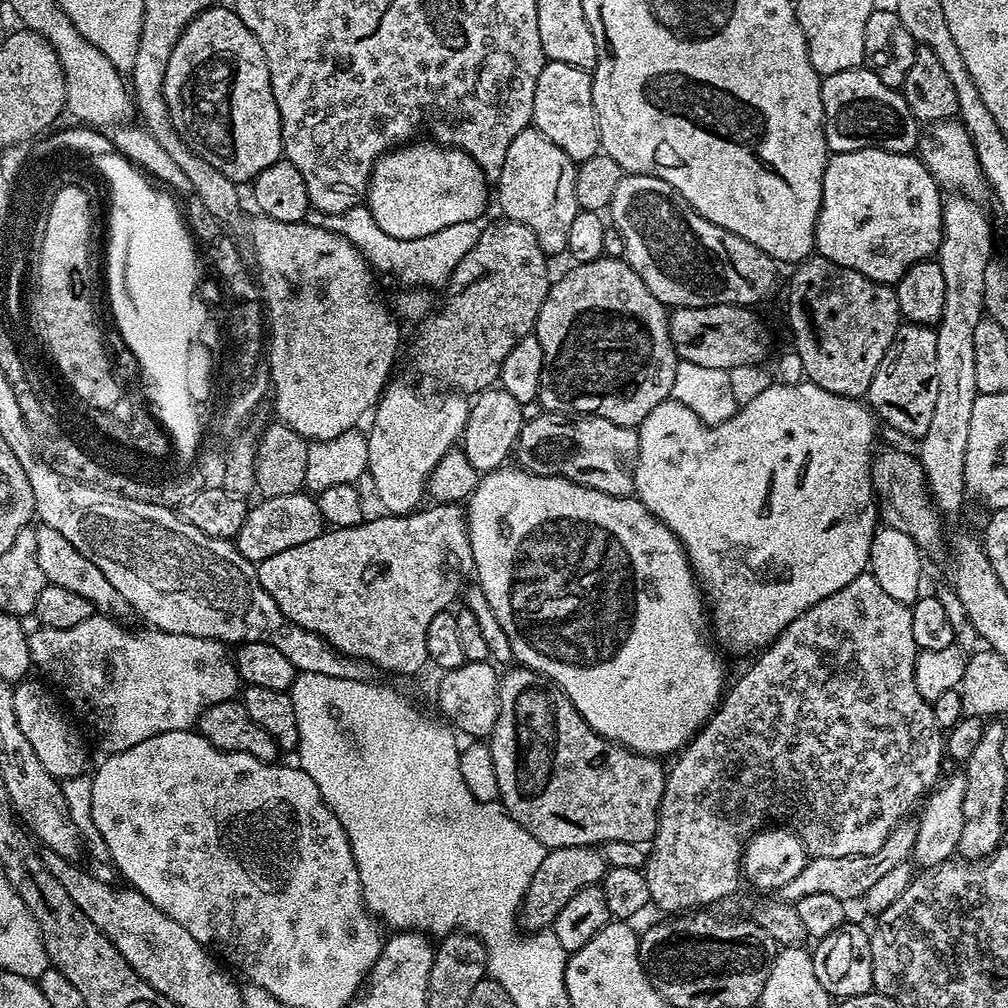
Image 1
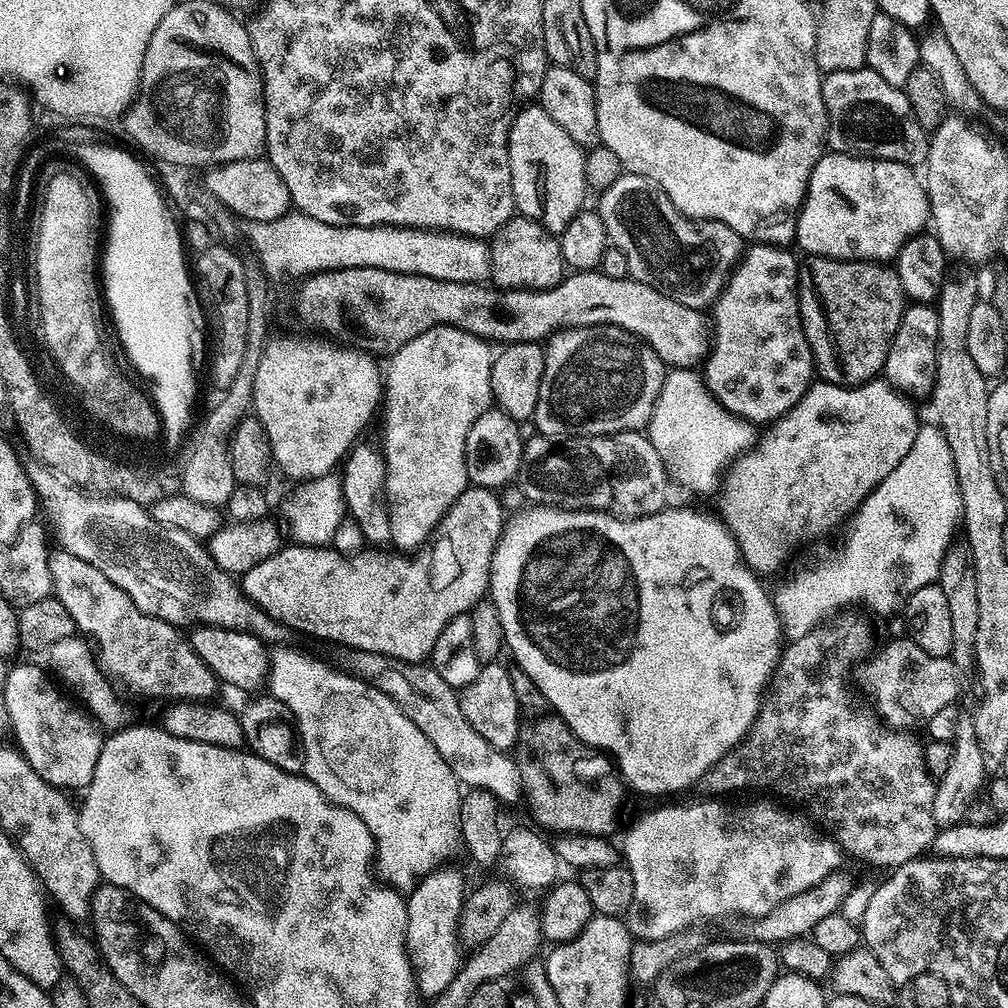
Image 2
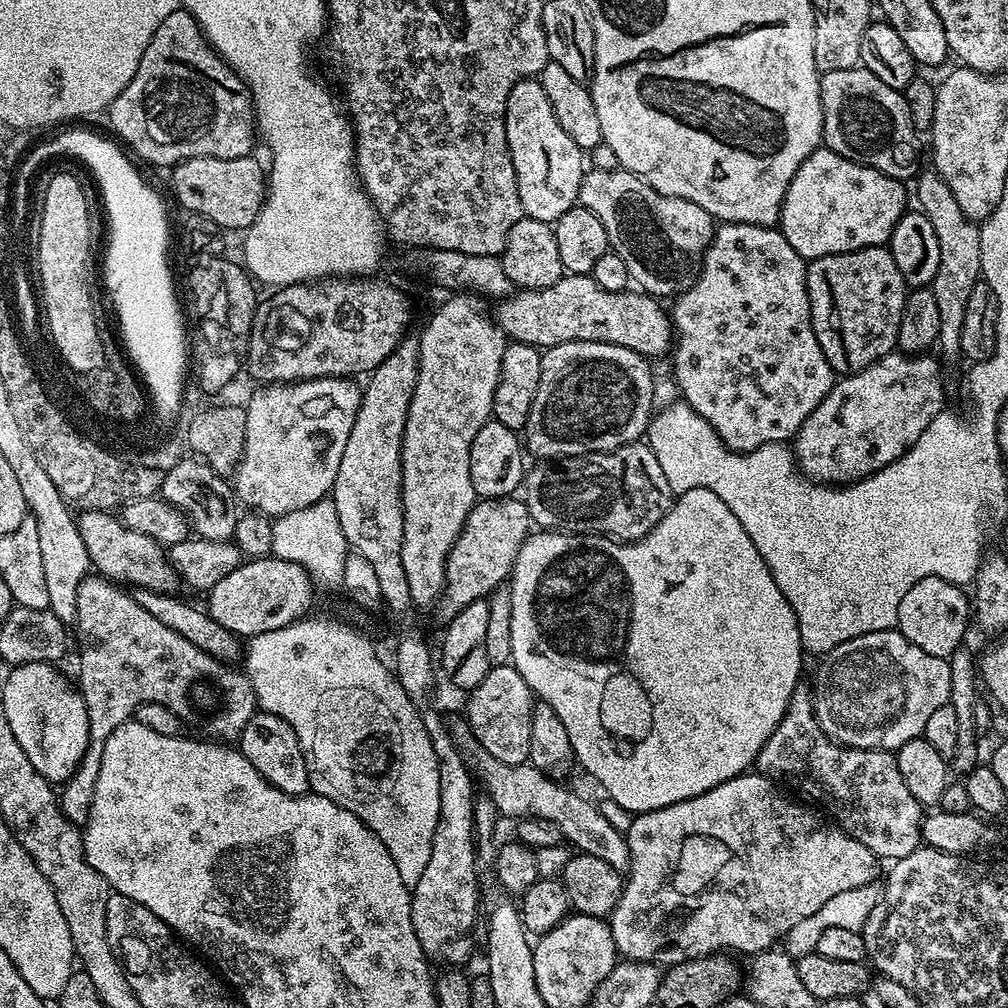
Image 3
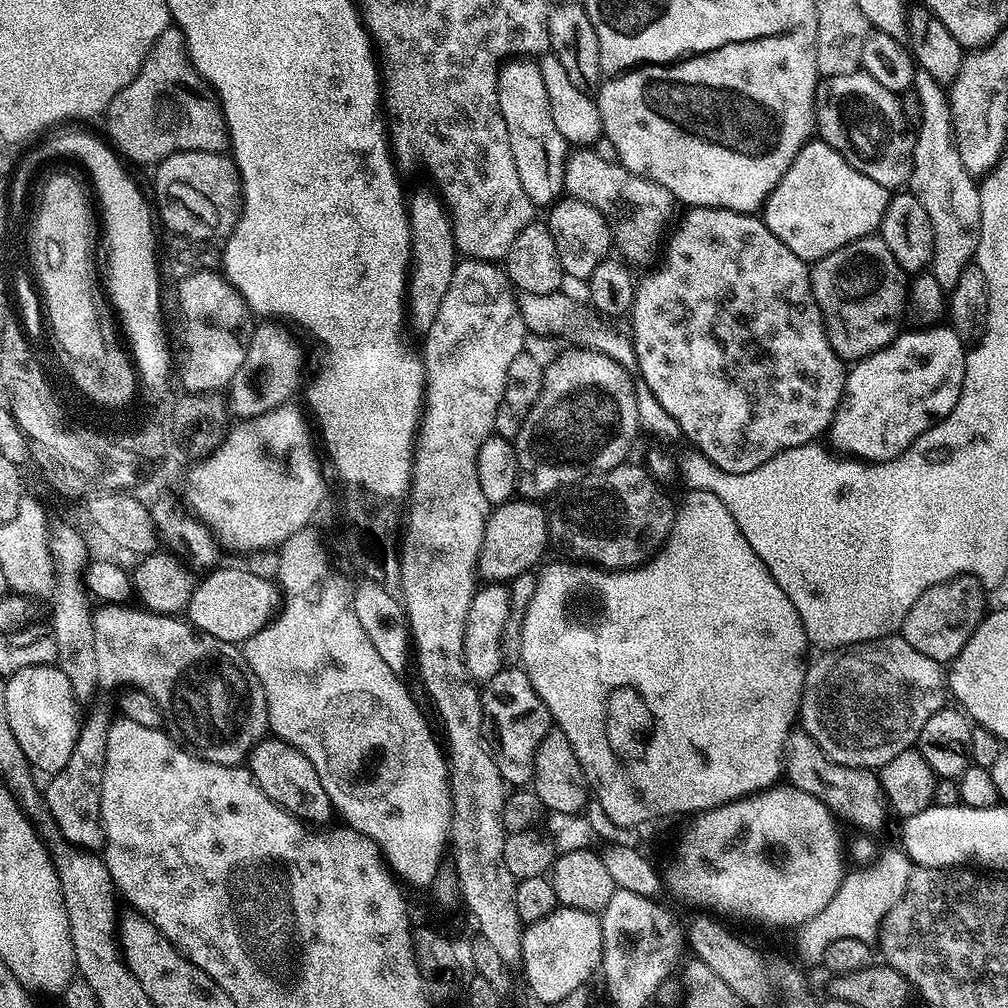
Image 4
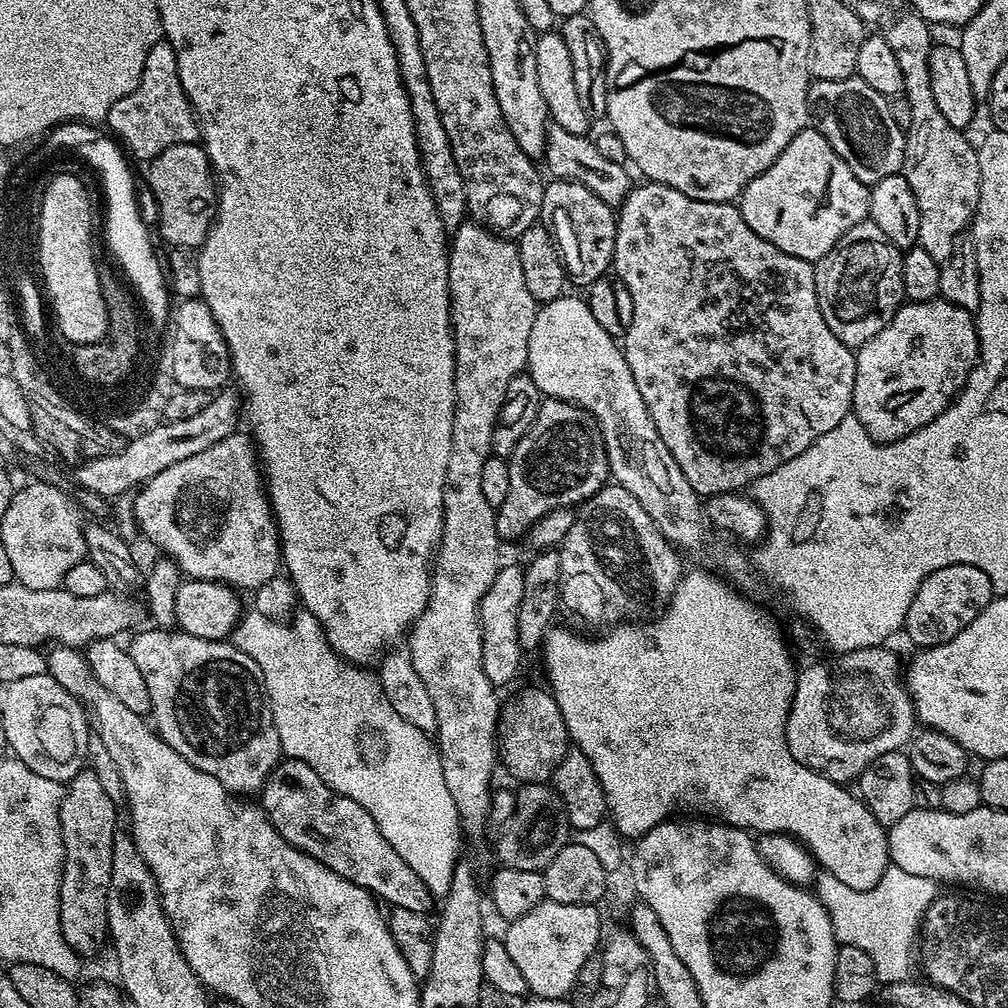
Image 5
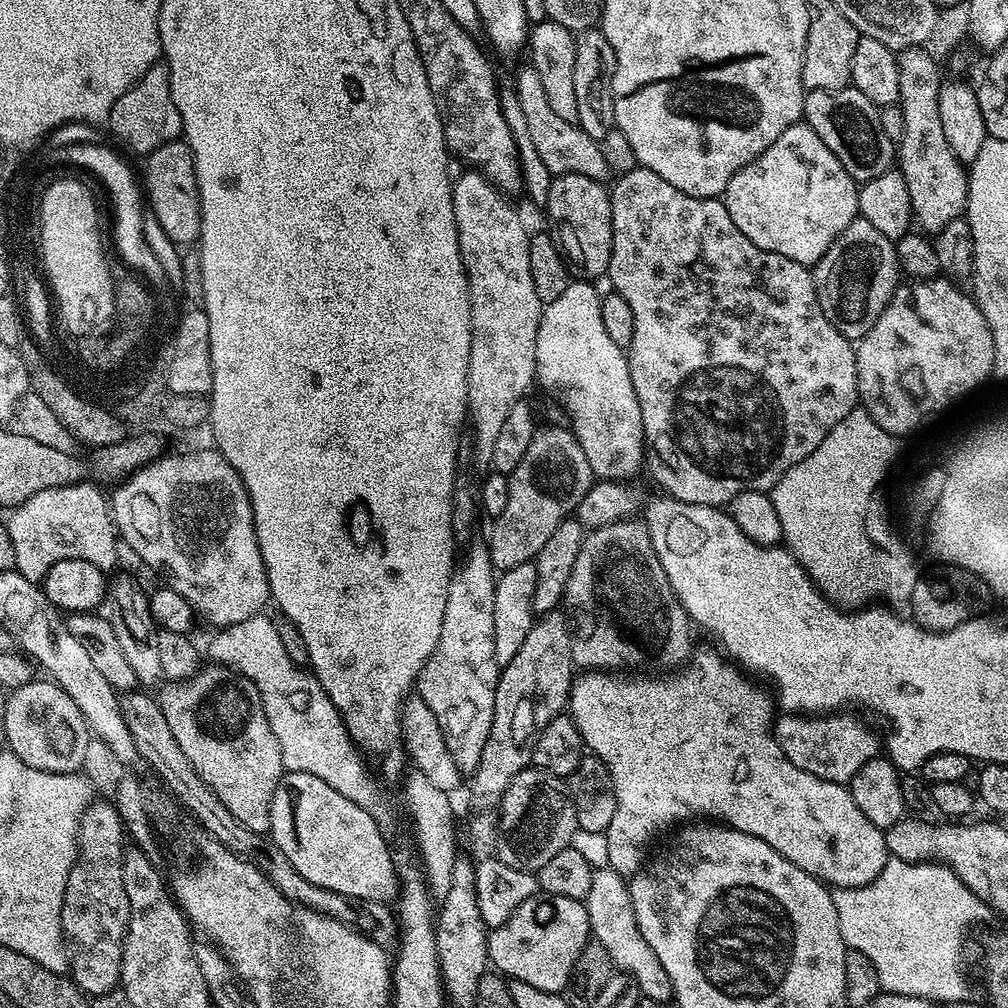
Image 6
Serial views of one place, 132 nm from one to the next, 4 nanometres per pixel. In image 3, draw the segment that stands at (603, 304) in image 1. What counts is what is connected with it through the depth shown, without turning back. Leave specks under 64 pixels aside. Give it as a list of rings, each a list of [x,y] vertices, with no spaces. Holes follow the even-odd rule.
[[[571,340],[565,344],[559,344],[553,348],[545,348],[542,352],[542,378],[538,378],[538,394],[534,394],[534,406],[530,406],[530,418],[522,429],[522,440],[527,451],[532,452],[540,462],[552,462],[557,459],[556,440],[569,444],[572,450],[583,450],[584,452],[609,452],[615,448],[621,448],[623,444],[635,444],[647,433],[649,423],[654,415],[652,399],[656,396],[656,384],[652,381],[652,368],[647,359],[639,356],[634,350],[626,346],[614,346],[606,342],[590,342],[589,340]]]

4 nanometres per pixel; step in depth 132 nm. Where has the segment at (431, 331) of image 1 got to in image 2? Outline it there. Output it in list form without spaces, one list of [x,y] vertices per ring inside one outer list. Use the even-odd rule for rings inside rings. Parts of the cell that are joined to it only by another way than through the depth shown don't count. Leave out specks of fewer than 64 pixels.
[[[519,214],[513,215],[490,240],[490,280],[501,290],[526,288],[543,290],[559,284],[566,275],[560,241],[538,222]]]

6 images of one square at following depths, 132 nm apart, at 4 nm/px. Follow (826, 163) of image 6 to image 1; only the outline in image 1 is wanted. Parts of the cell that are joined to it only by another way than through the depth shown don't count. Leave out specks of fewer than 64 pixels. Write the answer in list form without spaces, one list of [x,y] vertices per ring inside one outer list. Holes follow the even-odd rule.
[[[877,148],[837,152],[829,155],[822,178],[815,251],[874,282],[894,286],[910,266],[939,253],[943,213],[942,189],[915,155]]]

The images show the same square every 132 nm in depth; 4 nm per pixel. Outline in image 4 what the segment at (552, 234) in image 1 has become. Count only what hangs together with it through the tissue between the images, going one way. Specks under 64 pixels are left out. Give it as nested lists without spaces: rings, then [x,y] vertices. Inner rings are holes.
[[[512,58],[500,65],[498,106],[502,110],[502,118],[506,118],[506,130],[510,134],[510,150],[514,150],[518,178],[526,194],[530,194],[532,203],[548,206],[561,199],[564,192],[564,167],[570,155],[570,146],[554,126],[550,98],[546,98],[542,70],[535,59]]]

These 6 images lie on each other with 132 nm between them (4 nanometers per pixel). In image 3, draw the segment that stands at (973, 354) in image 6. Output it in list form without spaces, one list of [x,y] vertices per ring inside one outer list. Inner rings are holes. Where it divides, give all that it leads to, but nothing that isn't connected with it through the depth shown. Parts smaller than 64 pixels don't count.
[[[893,350],[878,362],[866,366],[866,370],[853,372],[837,379],[830,394],[822,398],[820,405],[802,422],[800,431],[794,437],[794,455],[805,476],[829,486],[847,486],[858,480],[865,480],[878,470],[890,466],[930,426],[939,412],[945,411],[944,372],[932,354],[905,354]]]

